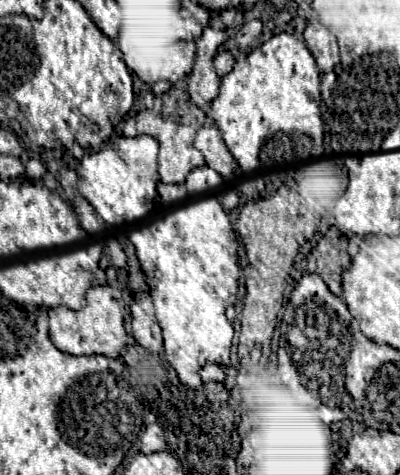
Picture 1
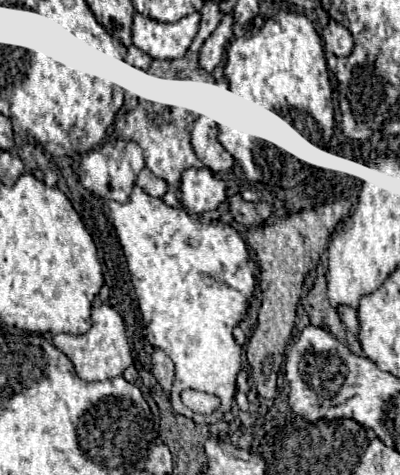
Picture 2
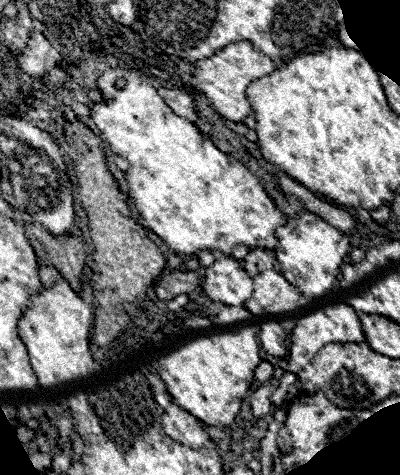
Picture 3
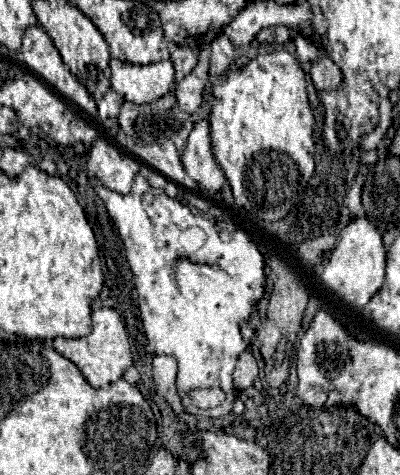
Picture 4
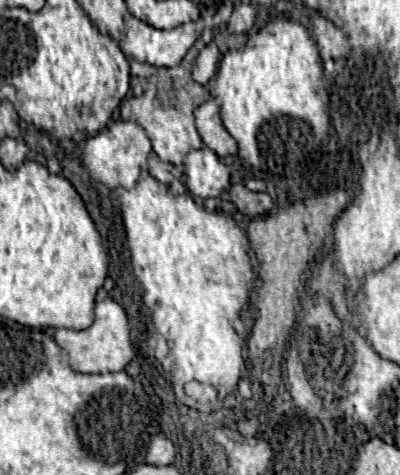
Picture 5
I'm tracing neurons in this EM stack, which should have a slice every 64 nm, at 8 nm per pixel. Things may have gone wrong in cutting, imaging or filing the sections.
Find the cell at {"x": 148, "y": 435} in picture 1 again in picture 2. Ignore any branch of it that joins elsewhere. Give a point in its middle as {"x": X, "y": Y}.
{"x": 161, "y": 462}

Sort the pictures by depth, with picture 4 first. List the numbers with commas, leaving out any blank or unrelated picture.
4, 2, 5, 3, 1

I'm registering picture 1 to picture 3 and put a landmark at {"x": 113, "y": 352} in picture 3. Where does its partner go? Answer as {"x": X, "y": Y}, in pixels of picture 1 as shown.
{"x": 332, "y": 166}

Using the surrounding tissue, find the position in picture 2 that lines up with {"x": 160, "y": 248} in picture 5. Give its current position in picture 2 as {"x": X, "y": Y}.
{"x": 155, "y": 260}

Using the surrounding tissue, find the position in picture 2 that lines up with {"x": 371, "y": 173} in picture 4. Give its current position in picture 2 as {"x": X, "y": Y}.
{"x": 396, "y": 132}

